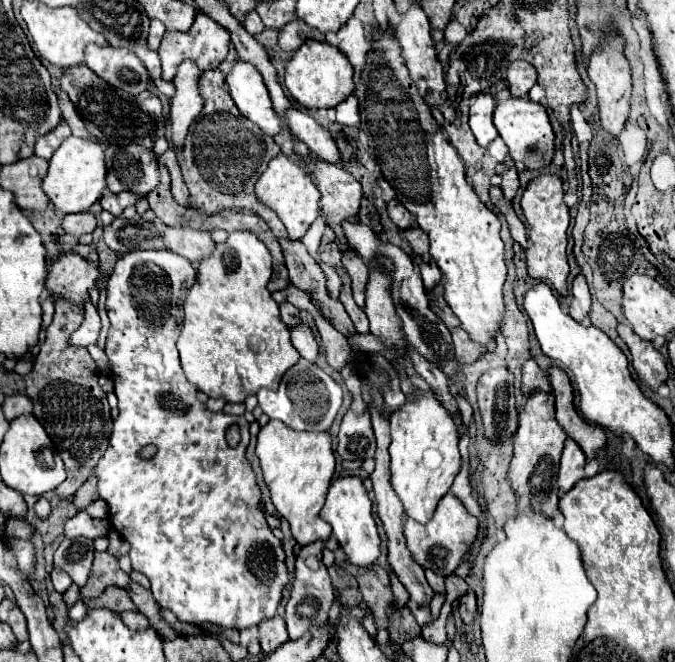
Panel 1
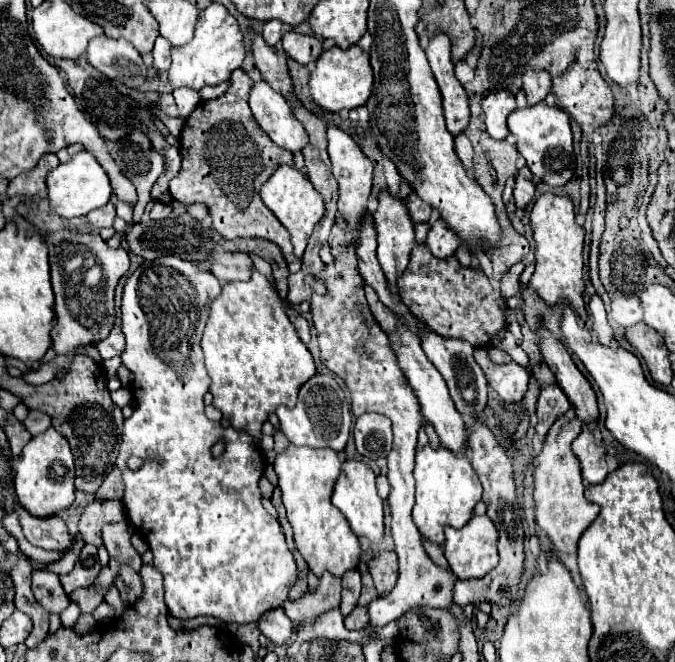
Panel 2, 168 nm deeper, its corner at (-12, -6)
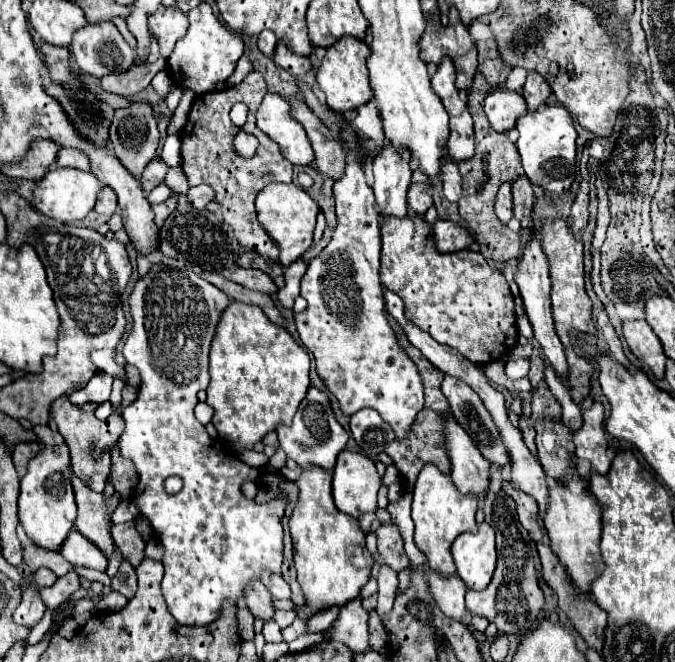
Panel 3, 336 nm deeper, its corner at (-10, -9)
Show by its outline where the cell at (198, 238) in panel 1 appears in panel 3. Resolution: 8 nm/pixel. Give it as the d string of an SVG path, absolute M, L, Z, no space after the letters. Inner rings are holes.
M238 267L236 271L230 273L230 281L236 281L236 283L248 287L248 289L254 289L254 291L264 291L264 293L274 293L276 291L276 285L272 283L272 279L260 269Z

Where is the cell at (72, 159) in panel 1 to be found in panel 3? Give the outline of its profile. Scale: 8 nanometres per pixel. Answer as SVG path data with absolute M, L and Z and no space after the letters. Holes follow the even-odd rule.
M54 167L54 169L50 169L50 173L46 173L36 183L32 207L60 223L80 221L94 209L100 189L102 189L100 181L90 171L80 171L80 169L70 169L70 167Z

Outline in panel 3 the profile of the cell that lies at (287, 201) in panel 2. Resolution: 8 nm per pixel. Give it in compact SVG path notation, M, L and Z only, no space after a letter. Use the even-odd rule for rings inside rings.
M270 183L256 197L256 213L268 235L280 245L280 263L288 267L294 263L310 245L316 225L316 215L320 213L318 203L294 183Z

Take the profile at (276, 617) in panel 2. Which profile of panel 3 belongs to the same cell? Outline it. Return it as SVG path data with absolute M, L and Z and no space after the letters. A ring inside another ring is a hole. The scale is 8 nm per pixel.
M254 585L254 589L250 589L250 593L246 593L246 605L250 609L250 613L260 619L262 623L268 623L274 619L274 603L272 603L272 595L264 585Z

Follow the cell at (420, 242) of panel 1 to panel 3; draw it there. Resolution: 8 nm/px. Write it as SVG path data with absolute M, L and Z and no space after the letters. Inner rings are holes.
M436 221L432 227L432 239L434 239L434 249L438 253L456 253L468 249L474 243L474 237L452 221Z

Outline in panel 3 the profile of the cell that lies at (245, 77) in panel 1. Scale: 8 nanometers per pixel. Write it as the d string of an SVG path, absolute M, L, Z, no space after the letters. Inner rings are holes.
M266 93L262 99L256 125L280 145L284 157L294 165L310 165L314 161L312 145L298 121L290 117L290 105L276 93Z

